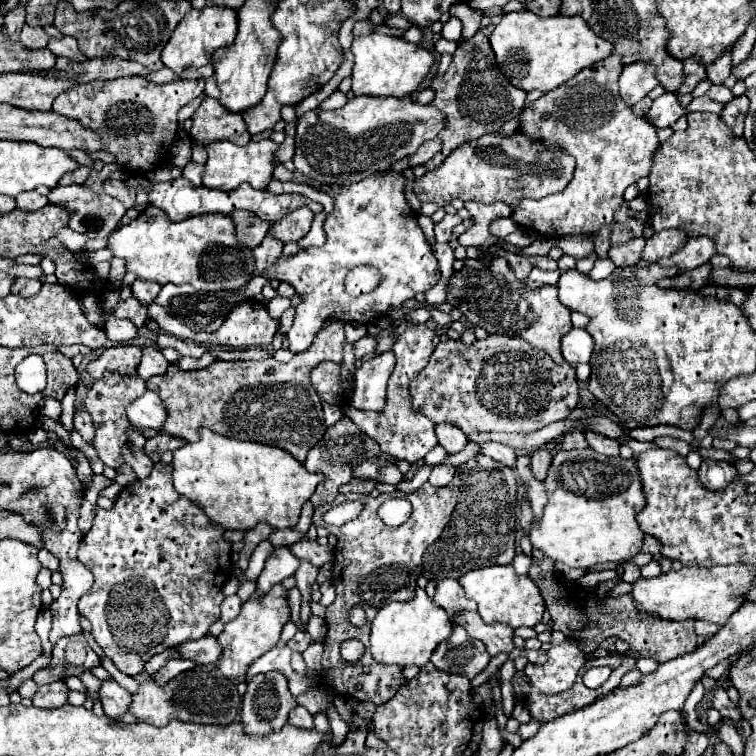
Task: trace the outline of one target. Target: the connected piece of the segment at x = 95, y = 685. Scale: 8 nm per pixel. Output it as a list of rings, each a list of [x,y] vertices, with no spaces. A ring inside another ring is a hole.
[[[83,672],[79,678],[81,678],[81,682],[85,684],[85,688],[87,688],[87,692],[89,692],[89,694],[99,692],[99,688],[101,688],[101,680],[99,680],[99,678],[95,678],[91,672]]]

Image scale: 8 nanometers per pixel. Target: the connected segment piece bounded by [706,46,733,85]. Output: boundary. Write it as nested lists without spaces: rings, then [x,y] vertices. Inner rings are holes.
[[[733,46],[729,48],[729,50],[725,51],[721,56],[713,63],[706,66],[706,75],[707,78],[712,82],[713,85],[722,84],[727,77],[730,76],[731,72],[731,50]]]

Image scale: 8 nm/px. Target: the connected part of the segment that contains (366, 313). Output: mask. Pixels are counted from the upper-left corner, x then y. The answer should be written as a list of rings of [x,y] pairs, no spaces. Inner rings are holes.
[[[377,172],[349,188],[343,186],[341,194],[335,196],[335,210],[325,220],[327,242],[319,248],[299,248],[293,256],[281,254],[273,268],[267,268],[263,274],[269,280],[291,284],[303,296],[293,326],[287,332],[293,354],[305,352],[329,318],[369,324],[375,318],[399,310],[403,302],[415,298],[419,292],[431,290],[439,282],[441,270],[437,258],[423,236],[417,212],[405,200],[403,186],[405,178],[397,172]],[[355,266],[375,266],[381,272],[381,284],[373,292],[357,298],[349,296],[343,284],[347,272]]]

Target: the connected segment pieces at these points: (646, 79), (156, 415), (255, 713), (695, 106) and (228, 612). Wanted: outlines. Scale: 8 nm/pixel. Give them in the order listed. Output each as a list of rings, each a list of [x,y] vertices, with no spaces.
[[[633,62],[627,64],[619,78],[619,92],[625,104],[633,106],[641,98],[645,98],[655,86],[659,84],[655,76],[655,68],[647,62]]]
[[[147,390],[141,398],[131,402],[127,406],[127,416],[133,426],[155,428],[155,430],[159,430],[161,424],[167,420],[165,404],[159,400],[157,392],[153,390]]]
[[[265,672],[265,674],[257,674],[249,684],[247,684],[247,692],[243,696],[243,704],[241,704],[241,724],[245,728],[247,734],[255,734],[255,736],[267,736],[269,732],[277,732],[287,724],[289,712],[297,706],[295,698],[289,692],[289,684],[287,678],[281,672]]]
[[[701,96],[701,98],[695,98],[695,100],[689,104],[687,110],[689,110],[689,112],[713,112],[713,114],[721,114],[723,106],[717,104],[717,102],[713,102],[713,100],[709,100],[709,96]]]
[[[227,596],[221,604],[221,622],[233,620],[235,616],[239,616],[239,610],[241,610],[239,596]]]

